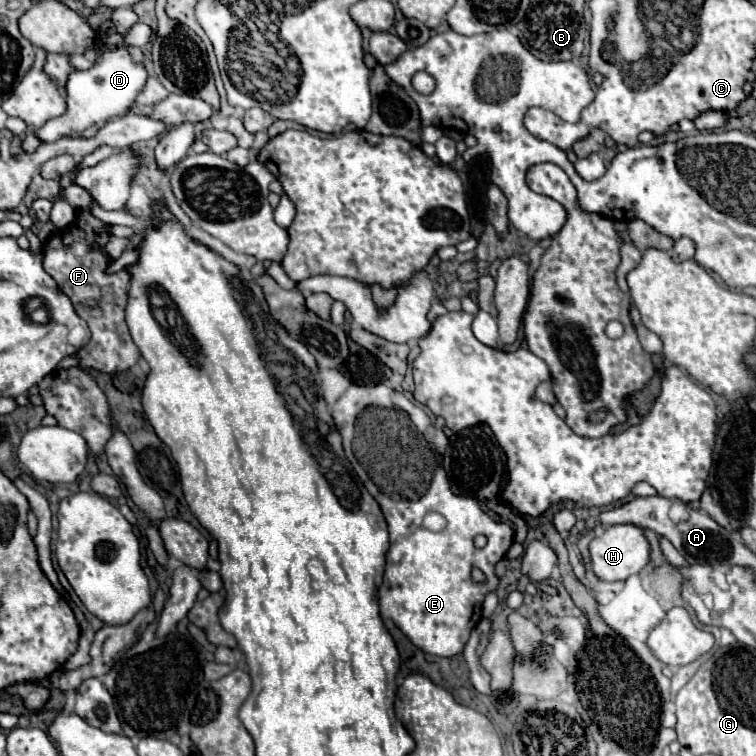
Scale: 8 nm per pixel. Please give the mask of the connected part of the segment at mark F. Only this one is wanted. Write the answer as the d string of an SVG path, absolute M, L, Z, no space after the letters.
M80 208L76 212L76 220L70 228L60 230L54 238L48 238L44 244L44 270L54 278L58 288L70 298L76 314L86 320L92 338L90 342L76 352L78 368L82 370L98 370L104 374L126 372L138 362L138 346L132 342L128 326L124 322L124 308L128 300L130 272L122 268L114 274L108 274L110 256L102 250L102 246L110 240L108 226L100 222L90 208Z

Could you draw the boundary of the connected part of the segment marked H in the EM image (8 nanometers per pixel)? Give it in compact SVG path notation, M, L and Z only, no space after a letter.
M634 524L608 526L590 542L592 568L600 580L626 580L632 574L638 574L650 562L650 542L644 536L644 530Z

